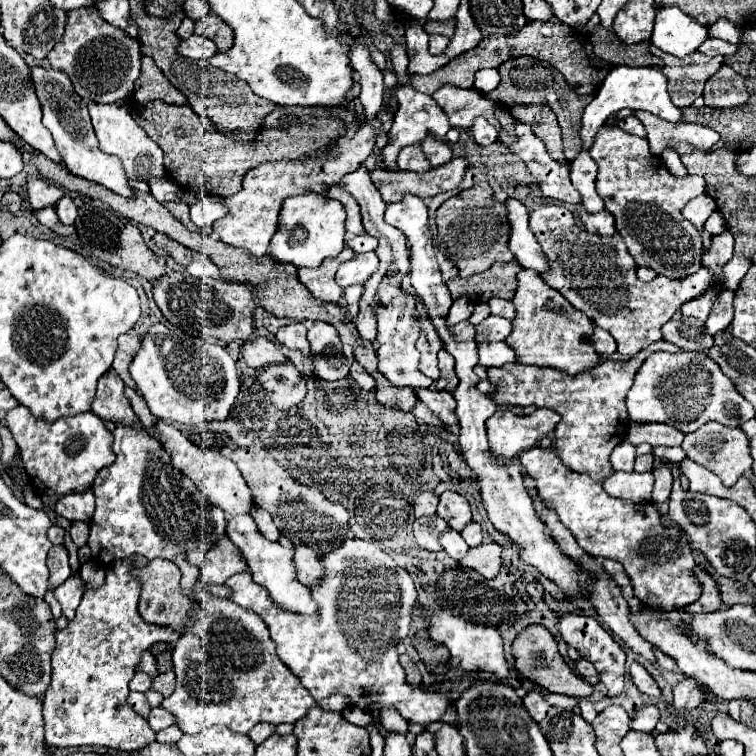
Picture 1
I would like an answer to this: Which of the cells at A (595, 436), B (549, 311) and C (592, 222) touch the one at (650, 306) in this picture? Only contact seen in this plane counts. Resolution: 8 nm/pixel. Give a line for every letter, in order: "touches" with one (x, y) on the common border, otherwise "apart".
A: touches (643, 348)
B: touches (567, 300)
C: touches (597, 233)

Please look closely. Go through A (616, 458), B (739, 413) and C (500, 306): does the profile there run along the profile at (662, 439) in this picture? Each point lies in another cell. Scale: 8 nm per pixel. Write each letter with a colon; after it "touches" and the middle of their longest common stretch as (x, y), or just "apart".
A: touches (630, 443)
B: touches (667, 425)
C: apart

